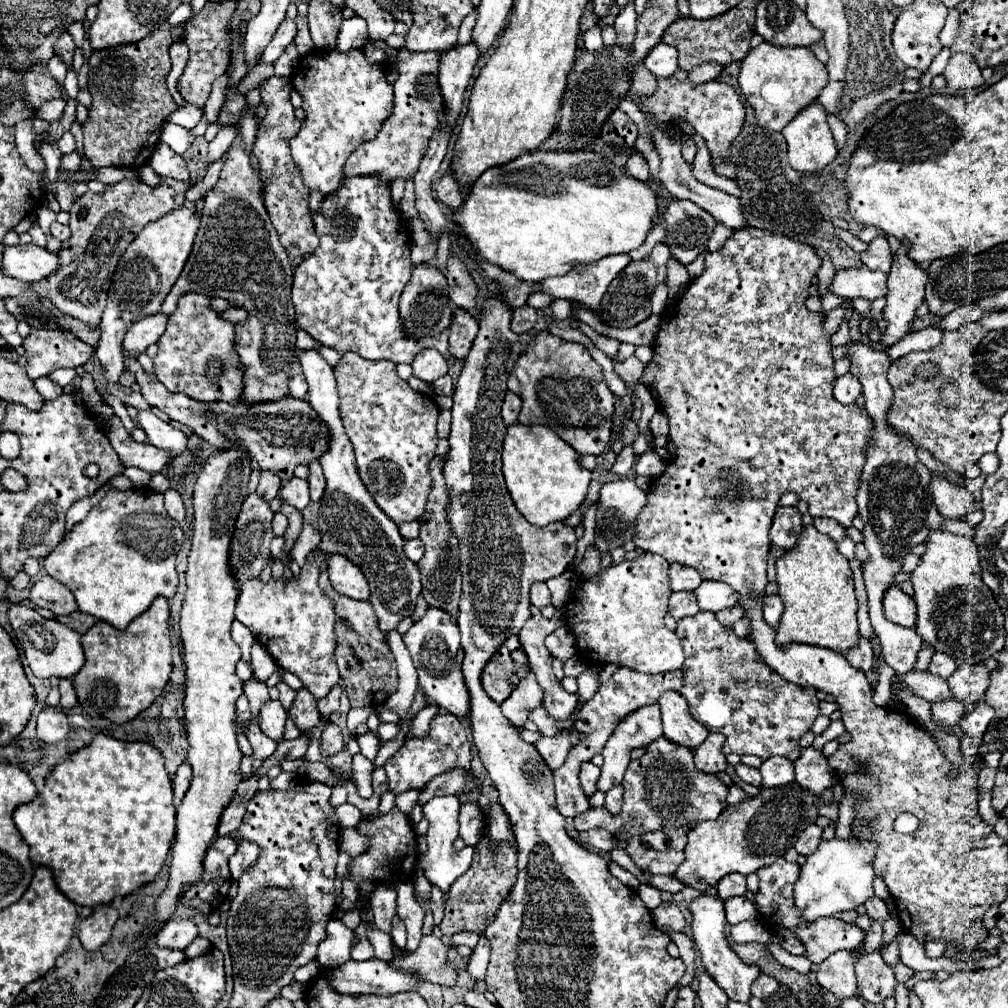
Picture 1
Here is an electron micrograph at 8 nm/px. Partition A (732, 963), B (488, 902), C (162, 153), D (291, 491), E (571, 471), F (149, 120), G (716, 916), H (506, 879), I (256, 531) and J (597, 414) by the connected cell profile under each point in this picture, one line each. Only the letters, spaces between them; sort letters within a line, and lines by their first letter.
A G
B H
C
D
E
F
I
J

